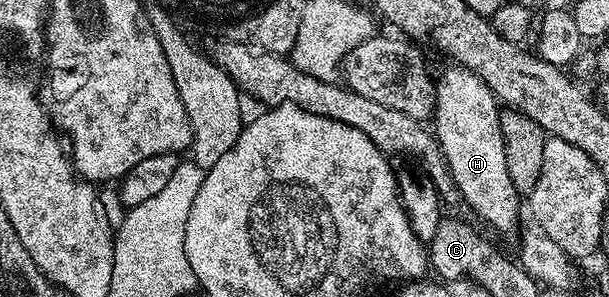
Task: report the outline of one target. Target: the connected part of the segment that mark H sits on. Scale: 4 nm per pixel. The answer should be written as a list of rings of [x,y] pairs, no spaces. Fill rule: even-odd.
[[[459,66],[438,76],[438,111],[435,135],[456,184],[459,199],[464,199],[486,223],[508,232],[520,220],[521,197],[513,191],[509,171],[504,168],[502,130],[497,127],[498,101],[475,74]]]

